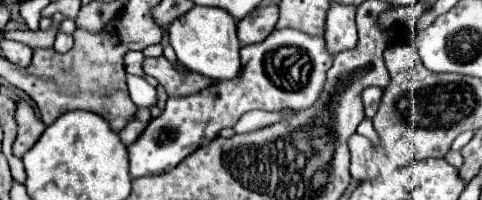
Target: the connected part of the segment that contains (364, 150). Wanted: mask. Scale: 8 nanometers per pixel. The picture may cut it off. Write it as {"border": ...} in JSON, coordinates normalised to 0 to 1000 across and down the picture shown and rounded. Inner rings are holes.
{"border":[[[732,675],[724,695],[728,745],[728,885],[741,905],[766,905],[782,875],[782,835],[774,815],[770,715],[753,675]]]}

